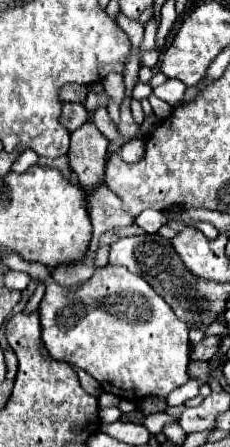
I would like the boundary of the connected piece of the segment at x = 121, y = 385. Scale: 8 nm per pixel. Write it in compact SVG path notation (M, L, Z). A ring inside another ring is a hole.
M107 264L103 268L97 268L91 280L87 280L81 288L73 292L53 282L51 276L49 280L45 280L45 288L45 296L39 304L43 346L55 360L69 362L91 374L97 382L107 382L111 388L117 388L105 392L127 400L139 400L145 396L165 398L171 390L183 386L189 380L189 328L175 316L171 306L141 276L129 272L125 266Z

